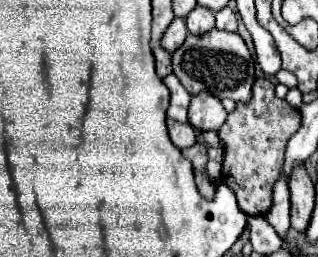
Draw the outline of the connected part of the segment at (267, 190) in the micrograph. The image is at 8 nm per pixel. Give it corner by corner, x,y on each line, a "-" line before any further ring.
256,79
252,89
252,99
246,103
236,103
234,111
228,113
226,123
218,129
220,139
224,141
224,163
222,163
222,181
236,193
238,207
248,215
266,215
272,207
272,185
280,175
280,165
284,163
284,149
288,139
300,129
300,111
290,107
284,99
274,95
274,85
268,79

